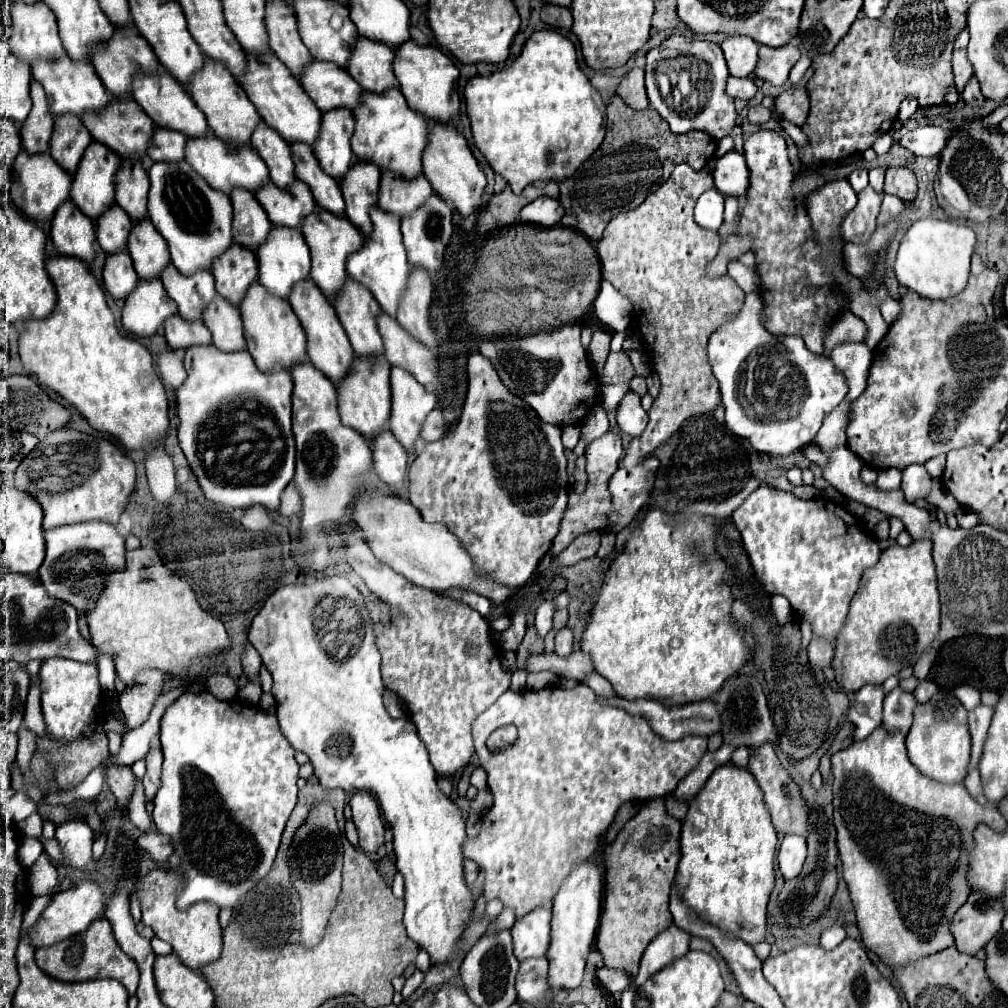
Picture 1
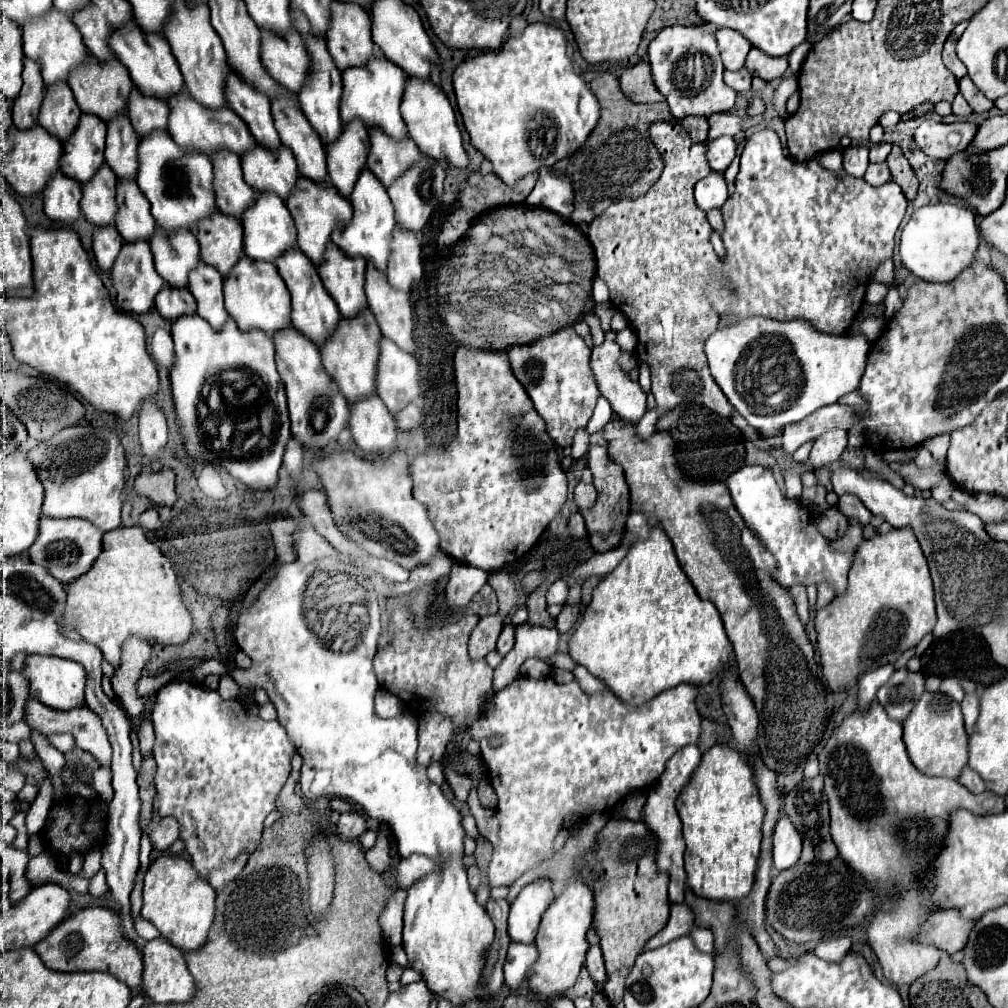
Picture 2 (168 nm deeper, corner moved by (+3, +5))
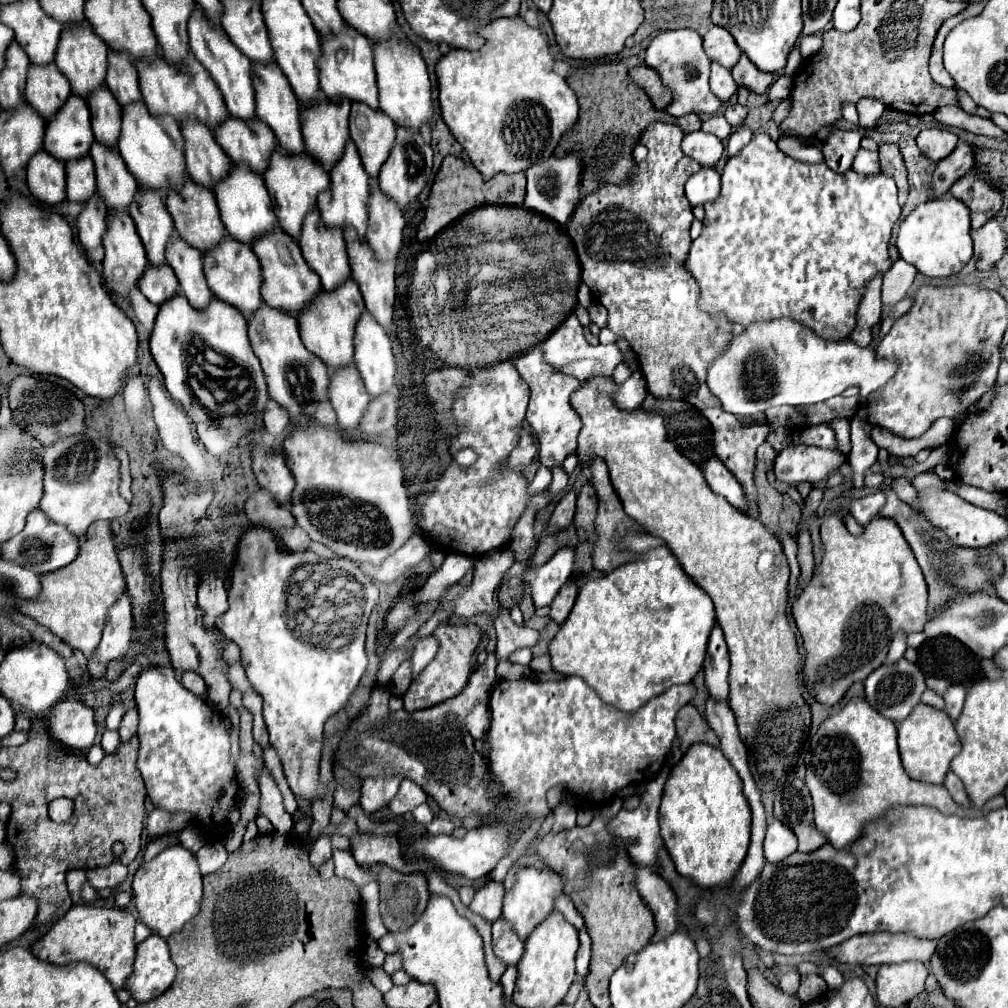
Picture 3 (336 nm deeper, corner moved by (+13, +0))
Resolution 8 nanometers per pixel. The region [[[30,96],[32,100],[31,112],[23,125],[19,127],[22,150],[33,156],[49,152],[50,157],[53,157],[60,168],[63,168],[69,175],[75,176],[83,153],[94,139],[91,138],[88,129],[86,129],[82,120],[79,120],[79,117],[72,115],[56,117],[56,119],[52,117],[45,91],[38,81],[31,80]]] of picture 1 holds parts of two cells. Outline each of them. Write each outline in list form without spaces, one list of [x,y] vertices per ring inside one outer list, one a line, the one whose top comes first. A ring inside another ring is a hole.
[[[31,80],[30,96],[32,100],[31,112],[19,130],[22,150],[33,156],[38,156],[49,151],[55,119],[50,113],[41,83]]]
[[[66,115],[56,117],[49,155],[71,176],[75,176],[83,153],[94,139],[79,117]]]

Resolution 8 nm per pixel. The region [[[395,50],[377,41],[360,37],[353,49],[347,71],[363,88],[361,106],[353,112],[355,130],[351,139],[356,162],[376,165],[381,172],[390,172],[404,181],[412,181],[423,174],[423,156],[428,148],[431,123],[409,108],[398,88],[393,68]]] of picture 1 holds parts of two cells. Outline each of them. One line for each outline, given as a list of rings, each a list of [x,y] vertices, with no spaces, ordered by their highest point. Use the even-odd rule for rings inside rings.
[[[360,37],[353,49],[347,71],[364,91],[382,95],[398,88],[393,68],[395,50],[377,41]]]
[[[399,88],[382,95],[364,91],[361,106],[353,112],[355,130],[351,139],[356,162],[376,165],[381,172],[390,172],[404,181],[423,174],[423,156],[428,148],[431,123],[409,108]]]

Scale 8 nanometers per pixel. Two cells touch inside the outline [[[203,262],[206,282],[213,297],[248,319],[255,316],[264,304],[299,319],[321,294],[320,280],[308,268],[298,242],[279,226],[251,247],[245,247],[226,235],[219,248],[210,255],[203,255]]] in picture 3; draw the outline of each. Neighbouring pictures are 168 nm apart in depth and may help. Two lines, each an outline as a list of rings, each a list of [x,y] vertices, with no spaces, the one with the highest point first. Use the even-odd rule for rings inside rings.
[[[277,226],[270,235],[264,236],[251,248],[262,267],[265,304],[279,312],[285,312],[286,315],[301,318],[303,312],[319,298],[321,283],[316,273],[312,272],[304,261],[298,242]]]
[[[225,236],[219,248],[215,248],[210,255],[203,255],[204,274],[213,297],[217,297],[223,304],[228,304],[241,313],[241,316],[251,318],[263,308],[263,274],[258,257],[251,247],[245,247]]]

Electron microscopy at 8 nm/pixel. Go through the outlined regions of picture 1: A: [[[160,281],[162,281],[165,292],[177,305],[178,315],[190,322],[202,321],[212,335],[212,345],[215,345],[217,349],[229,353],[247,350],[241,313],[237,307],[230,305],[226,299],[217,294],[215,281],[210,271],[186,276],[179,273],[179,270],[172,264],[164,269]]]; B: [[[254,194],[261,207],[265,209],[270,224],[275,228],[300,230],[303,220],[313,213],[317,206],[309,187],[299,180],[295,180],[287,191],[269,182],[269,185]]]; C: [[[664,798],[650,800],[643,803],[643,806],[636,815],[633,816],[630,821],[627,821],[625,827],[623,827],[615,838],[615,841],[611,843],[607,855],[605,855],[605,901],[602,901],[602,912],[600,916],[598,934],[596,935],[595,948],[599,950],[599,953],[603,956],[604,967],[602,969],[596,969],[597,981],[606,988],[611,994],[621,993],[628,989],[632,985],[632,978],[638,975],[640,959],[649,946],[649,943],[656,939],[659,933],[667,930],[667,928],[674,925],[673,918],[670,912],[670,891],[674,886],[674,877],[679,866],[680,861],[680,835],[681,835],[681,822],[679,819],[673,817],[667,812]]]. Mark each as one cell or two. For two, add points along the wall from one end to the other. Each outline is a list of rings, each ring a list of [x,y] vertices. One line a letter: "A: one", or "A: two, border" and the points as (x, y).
A: two, border (217, 294), (203, 310), (202, 320)
B: one
C: two, border (604, 967), (620, 968), (631, 978)

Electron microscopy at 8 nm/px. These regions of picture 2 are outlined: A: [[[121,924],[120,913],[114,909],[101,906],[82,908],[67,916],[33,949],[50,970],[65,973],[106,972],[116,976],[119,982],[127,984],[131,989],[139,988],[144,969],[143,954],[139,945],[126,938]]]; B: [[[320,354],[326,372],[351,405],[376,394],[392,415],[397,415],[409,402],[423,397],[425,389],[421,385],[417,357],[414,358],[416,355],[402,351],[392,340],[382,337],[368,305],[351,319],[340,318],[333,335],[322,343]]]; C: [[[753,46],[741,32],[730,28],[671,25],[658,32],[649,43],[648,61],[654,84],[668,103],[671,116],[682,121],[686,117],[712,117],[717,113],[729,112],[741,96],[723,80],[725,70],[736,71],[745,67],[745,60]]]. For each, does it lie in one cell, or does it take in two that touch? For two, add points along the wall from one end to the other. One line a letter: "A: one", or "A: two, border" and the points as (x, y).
A: one
B: two, border (383, 337), (378, 347), (375, 379), (376, 393)
C: two, border (714, 30), (717, 51), (725, 68)

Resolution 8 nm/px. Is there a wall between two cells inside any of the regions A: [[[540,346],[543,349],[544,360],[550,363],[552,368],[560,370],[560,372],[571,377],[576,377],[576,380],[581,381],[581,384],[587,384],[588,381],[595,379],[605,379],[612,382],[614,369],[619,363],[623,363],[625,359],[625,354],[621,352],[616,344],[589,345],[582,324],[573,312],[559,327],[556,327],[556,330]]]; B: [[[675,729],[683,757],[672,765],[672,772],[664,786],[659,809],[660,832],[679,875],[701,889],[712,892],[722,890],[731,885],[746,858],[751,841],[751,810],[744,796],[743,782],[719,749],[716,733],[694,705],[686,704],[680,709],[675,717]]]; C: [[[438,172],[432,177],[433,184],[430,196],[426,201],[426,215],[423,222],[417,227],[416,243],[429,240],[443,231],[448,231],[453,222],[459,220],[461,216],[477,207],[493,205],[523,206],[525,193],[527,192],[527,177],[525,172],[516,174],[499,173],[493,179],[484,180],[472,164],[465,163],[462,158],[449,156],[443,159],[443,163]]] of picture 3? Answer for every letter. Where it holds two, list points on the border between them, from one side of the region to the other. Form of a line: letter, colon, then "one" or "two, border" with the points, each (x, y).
A: one
B: two, border (718, 747), (707, 742), (695, 742), (683, 754)
C: one

